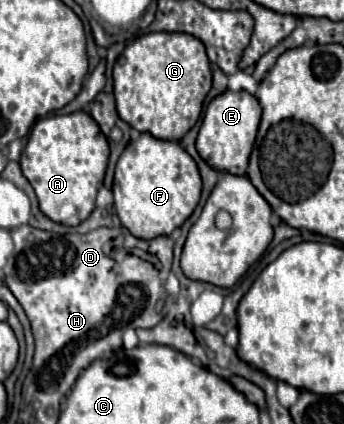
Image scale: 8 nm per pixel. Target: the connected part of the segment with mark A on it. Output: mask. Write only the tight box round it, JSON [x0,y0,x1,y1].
[20,113,108,227]

